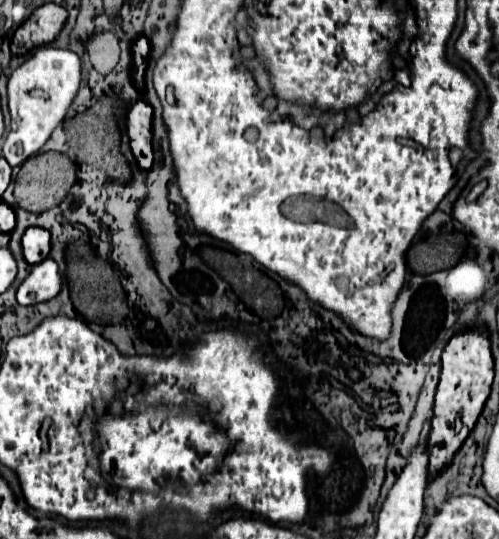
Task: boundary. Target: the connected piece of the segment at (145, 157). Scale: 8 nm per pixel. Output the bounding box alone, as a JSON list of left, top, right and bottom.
[127,102,153,170]

